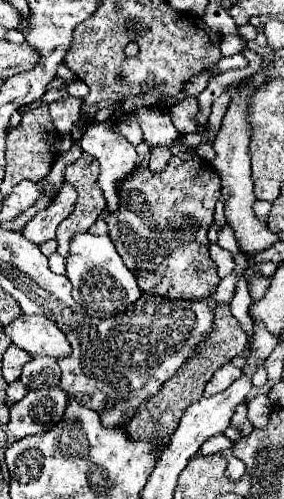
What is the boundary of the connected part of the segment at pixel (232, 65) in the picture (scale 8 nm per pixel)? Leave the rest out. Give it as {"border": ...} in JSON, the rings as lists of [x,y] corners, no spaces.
{"border":[[[238,53],[238,55],[232,55],[232,57],[222,57],[220,65],[224,67],[224,71],[228,71],[228,69],[244,69],[244,67],[248,67],[248,59],[242,53]]]}

